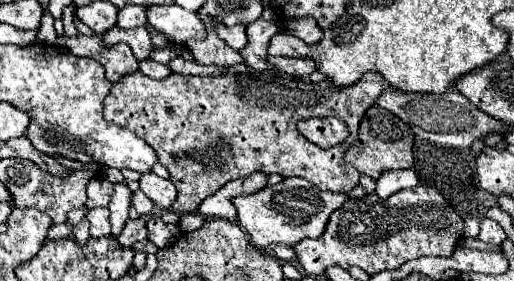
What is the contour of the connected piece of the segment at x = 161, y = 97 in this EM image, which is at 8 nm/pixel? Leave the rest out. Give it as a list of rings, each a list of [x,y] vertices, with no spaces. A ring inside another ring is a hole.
[[[136,71],[136,73],[132,73],[132,75],[122,77],[118,83],[112,85],[108,97],[104,99],[104,119],[106,119],[108,123],[114,123],[114,125],[120,125],[120,127],[130,129],[130,131],[136,133],[140,139],[144,139],[148,145],[152,145],[152,149],[154,149],[156,155],[158,155],[158,161],[170,171],[170,179],[172,179],[172,183],[174,183],[176,189],[178,189],[178,197],[176,197],[172,209],[174,209],[178,215],[184,215],[184,213],[194,213],[194,211],[198,209],[198,205],[200,205],[206,197],[214,195],[224,183],[232,181],[232,179],[238,179],[238,177],[248,177],[248,175],[252,175],[252,173],[256,173],[256,171],[260,171],[260,173],[264,173],[264,175],[278,173],[278,175],[282,175],[282,177],[304,177],[304,179],[308,179],[310,183],[314,183],[316,187],[320,187],[320,189],[324,189],[324,191],[334,191],[334,193],[348,193],[348,191],[352,191],[352,189],[358,185],[360,173],[358,173],[352,165],[346,165],[344,153],[346,153],[346,149],[358,139],[358,125],[360,125],[366,109],[376,103],[376,99],[378,99],[378,95],[382,93],[382,89],[384,89],[384,79],[382,79],[378,73],[366,73],[358,83],[348,85],[348,87],[342,87],[342,89],[332,87],[332,89],[328,89],[328,91],[316,91],[310,83],[292,81],[292,79],[282,79],[282,77],[274,77],[274,75],[266,75],[266,73],[264,73],[264,75],[222,75],[222,77],[170,75],[170,77],[166,77],[166,79],[150,79],[150,77],[146,77],[142,71]],[[294,105],[300,105],[302,109],[306,109],[306,111],[304,111],[306,117],[338,117],[340,121],[344,121],[344,123],[348,125],[350,135],[348,135],[340,145],[336,145],[336,147],[332,147],[332,149],[320,149],[318,145],[306,141],[306,139],[298,133],[296,125],[298,125],[298,121],[300,121],[300,115],[298,115],[298,109],[296,109]]]

